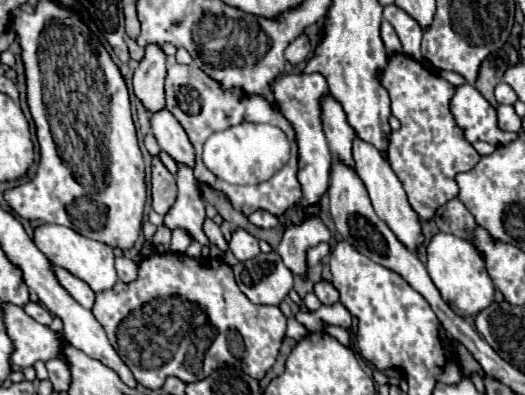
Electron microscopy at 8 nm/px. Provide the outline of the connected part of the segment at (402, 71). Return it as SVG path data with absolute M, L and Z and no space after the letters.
M392 54L388 68L382 72L382 84L390 92L392 114L402 122L402 128L390 136L390 166L400 178L412 208L420 214L420 220L430 220L438 206L458 196L454 176L472 170L480 156L472 144L466 142L450 114L448 104L454 94L450 82L434 76L410 56Z

